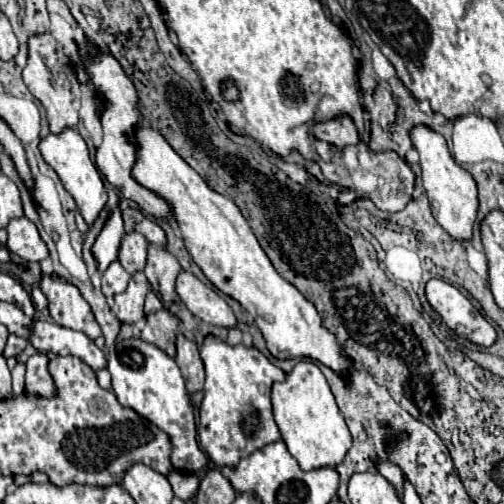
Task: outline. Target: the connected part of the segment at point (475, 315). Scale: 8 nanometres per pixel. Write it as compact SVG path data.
M431 279L425 293L431 307L457 335L483 347L491 347L495 343L497 331L493 329L493 325L471 305L471 301L457 287L443 279Z

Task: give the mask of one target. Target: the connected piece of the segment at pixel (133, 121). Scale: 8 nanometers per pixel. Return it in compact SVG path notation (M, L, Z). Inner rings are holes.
M89 43L89 47L91 47L91 61L89 61L89 67L87 67L87 71L89 71L89 75L91 75L91 83L95 85L95 89L99 89L101 91L101 95L103 95L103 99L107 101L105 103L105 109L103 109L103 115L101 115L101 125L103 125L103 143L99 145L99 149L97 149L97 169L103 173L103 177L113 185L113 187L117 187L119 191L121 191L121 195L125 197L125 199L133 199L135 203L139 203L139 207L145 211L145 213L149 213L149 215L153 215L153 217L163 217L163 219L169 219L171 215L173 215L173 211L171 211L171 207L169 207L169 203L167 201L163 201L163 199L159 199L153 191L149 191L149 189L145 189L145 187L141 187L133 177L131 177L131 167L133 167L133 163L135 163L135 147L133 147L133 143L131 143L131 139L129 139L129 133L133 131L133 127L141 121L141 117L139 117L139 105L137 105L137 93L135 93L135 87L133 87L133 83L131 83L131 79L125 75L125 71L121 69L121 65L119 65L119 61L113 57L113 55L109 55L109 53L101 53L97 47L93 47L91 43Z

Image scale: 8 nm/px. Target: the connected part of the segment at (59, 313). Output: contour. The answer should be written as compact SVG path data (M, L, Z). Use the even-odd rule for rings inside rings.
M43 275L41 291L49 301L49 313L55 323L85 333L89 339L97 339L101 335L101 327L95 321L95 315L89 303L83 299L79 289L63 279L53 279L51 275Z

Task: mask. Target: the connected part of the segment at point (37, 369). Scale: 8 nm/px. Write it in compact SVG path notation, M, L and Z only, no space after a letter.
M35 353L27 361L27 379L25 379L25 391L29 395L39 395L39 397L51 397L55 395L55 383L47 371L47 355L45 353Z

